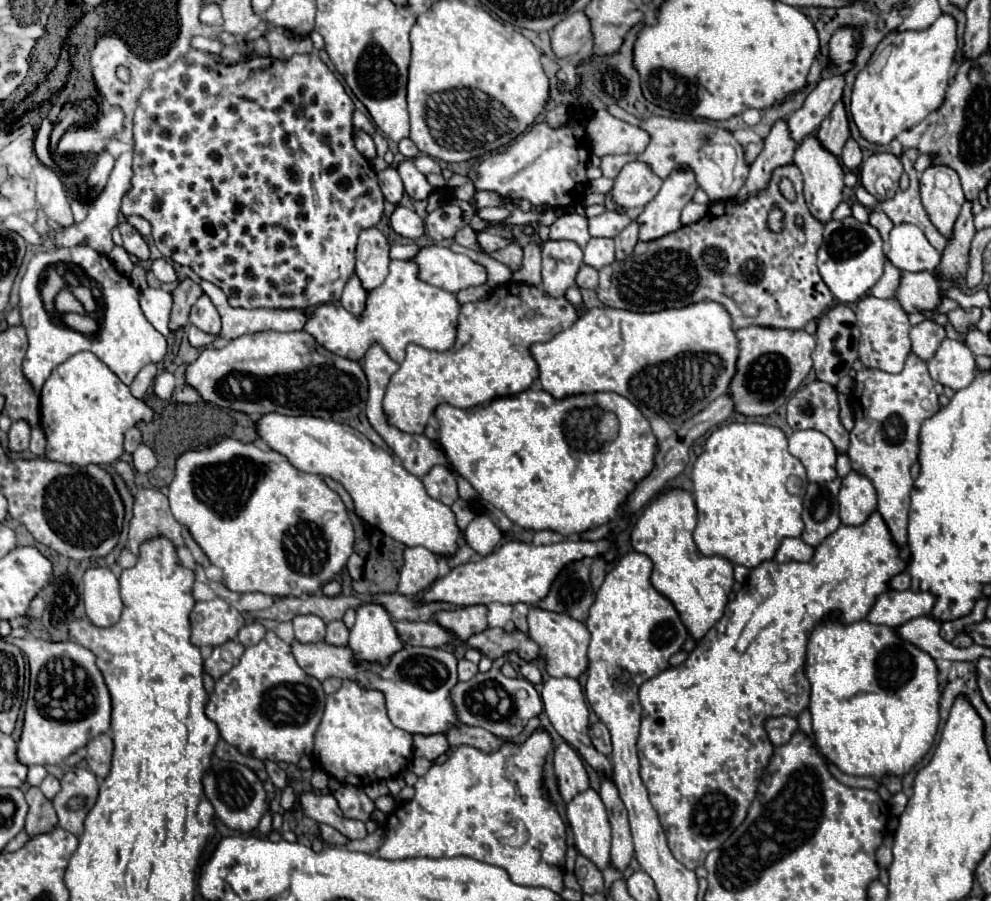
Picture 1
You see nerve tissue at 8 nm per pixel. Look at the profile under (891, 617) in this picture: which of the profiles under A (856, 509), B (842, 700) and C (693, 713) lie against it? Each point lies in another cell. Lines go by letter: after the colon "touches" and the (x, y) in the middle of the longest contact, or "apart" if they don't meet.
A: apart
B: touches (880, 624)
C: touches (875, 602)

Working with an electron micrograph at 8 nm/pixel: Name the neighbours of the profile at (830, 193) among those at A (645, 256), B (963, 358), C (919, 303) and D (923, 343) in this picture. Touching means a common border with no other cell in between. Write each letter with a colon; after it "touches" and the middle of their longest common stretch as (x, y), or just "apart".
A: touches (804, 195)
B: apart
C: apart
D: apart

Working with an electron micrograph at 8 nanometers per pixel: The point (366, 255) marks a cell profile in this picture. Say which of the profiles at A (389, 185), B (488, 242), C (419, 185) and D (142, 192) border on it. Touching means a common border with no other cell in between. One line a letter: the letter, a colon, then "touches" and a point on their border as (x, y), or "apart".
A: apart
B: apart
C: apart
D: touches (356, 245)

